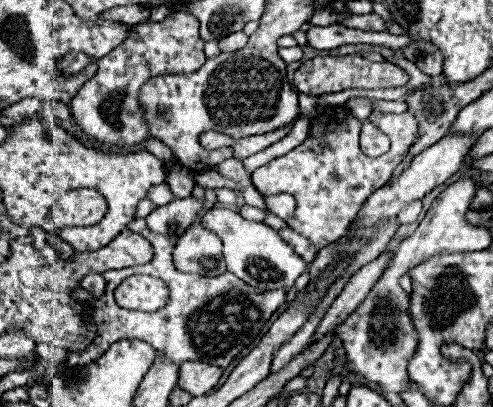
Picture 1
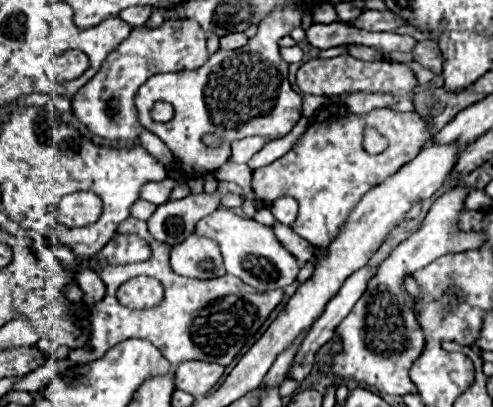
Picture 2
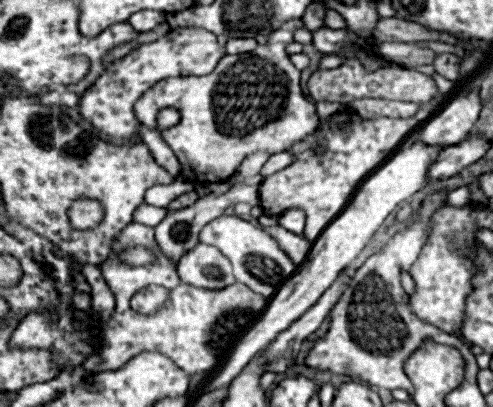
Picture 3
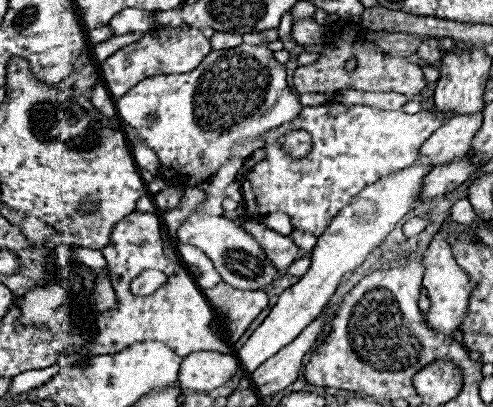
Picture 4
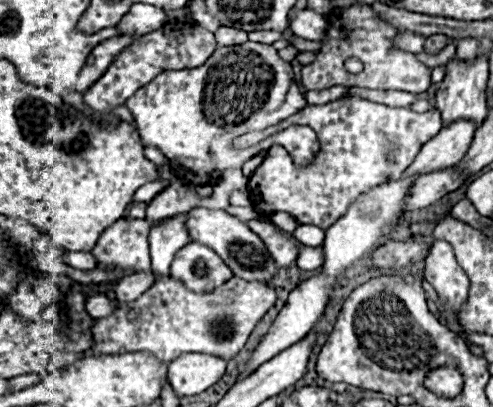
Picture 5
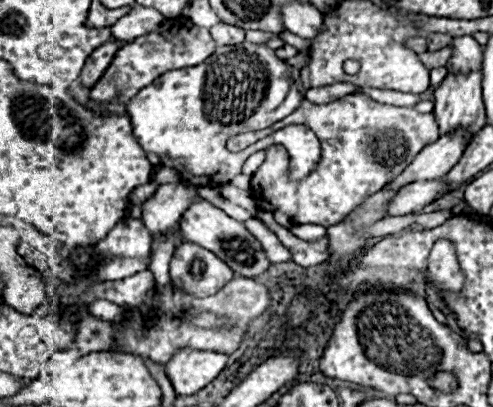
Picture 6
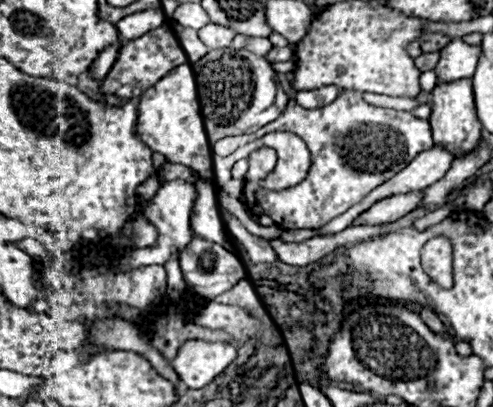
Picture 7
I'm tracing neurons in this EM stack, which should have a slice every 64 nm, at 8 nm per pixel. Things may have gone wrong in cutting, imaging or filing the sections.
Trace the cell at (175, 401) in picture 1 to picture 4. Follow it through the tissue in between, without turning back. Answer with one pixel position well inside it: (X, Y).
(196, 403)

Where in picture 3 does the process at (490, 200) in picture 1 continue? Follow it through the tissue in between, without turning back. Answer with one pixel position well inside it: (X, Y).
(460, 198)

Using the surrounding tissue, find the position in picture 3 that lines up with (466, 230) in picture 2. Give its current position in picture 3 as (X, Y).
(454, 220)

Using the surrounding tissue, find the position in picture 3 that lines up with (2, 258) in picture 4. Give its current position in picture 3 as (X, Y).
(2, 270)

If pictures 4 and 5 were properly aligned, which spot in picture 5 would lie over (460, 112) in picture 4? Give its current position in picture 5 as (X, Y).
(464, 111)

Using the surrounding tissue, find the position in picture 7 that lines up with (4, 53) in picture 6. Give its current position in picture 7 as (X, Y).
(9, 51)

